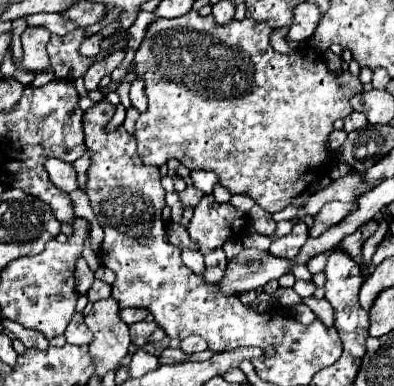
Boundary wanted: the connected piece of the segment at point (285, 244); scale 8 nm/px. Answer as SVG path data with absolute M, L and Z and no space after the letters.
M298 222L298 224L294 224L294 228L292 228L292 232L288 236L278 238L270 246L270 252L274 256L296 256L296 252L302 248L306 238L308 238L308 228L306 228L304 222Z

